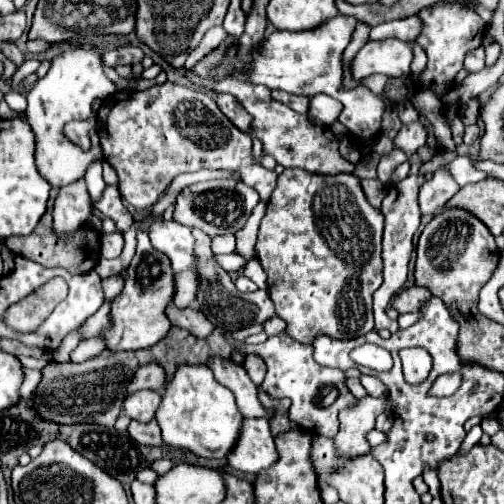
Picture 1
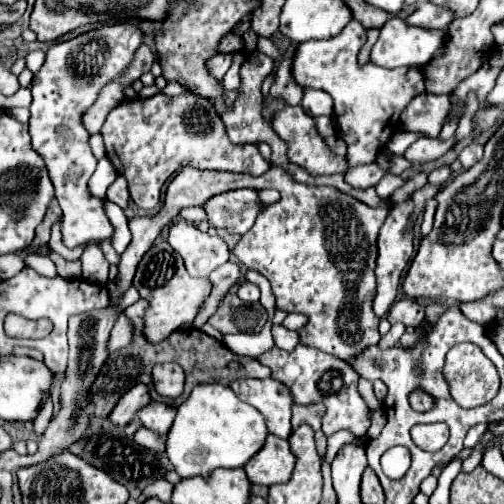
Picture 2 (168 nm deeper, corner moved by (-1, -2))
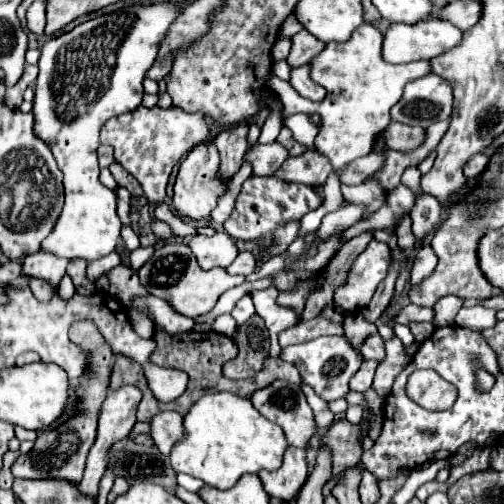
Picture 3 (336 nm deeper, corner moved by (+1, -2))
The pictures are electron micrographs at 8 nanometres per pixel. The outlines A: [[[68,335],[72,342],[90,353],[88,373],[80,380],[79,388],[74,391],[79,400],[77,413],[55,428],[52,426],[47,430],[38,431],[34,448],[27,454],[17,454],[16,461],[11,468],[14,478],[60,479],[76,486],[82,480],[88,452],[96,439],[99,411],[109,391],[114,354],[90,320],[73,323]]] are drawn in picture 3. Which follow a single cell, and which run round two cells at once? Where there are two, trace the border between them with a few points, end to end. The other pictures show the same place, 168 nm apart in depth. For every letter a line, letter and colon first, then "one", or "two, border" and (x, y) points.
A: one

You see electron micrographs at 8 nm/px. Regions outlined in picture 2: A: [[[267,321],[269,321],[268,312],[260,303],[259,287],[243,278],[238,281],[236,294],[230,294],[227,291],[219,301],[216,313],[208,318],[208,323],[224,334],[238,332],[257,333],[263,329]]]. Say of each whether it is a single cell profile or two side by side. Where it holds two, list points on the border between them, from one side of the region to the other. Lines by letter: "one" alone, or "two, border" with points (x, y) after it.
A: two, border (236, 293), (244, 301), (259, 301)

